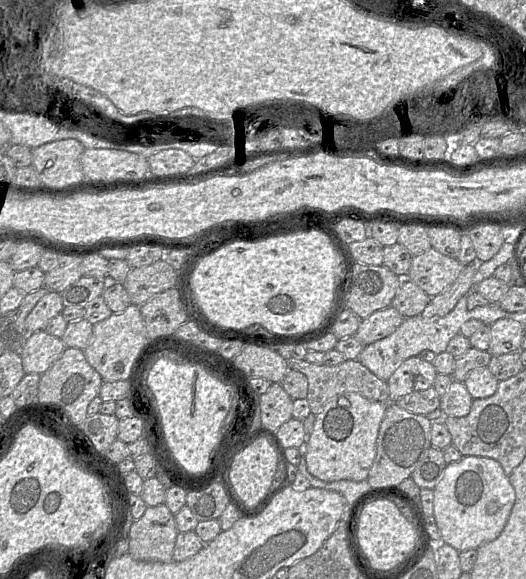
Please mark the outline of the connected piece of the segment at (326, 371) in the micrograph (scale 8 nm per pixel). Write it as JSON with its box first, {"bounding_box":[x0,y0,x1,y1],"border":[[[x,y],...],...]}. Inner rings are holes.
{"bounding_box":[285,359,390,415],"border":[[[285,359],[288,361],[288,370],[296,370],[303,373],[308,380],[307,401],[310,412],[317,415],[323,406],[333,397],[346,392],[356,392],[375,401],[390,402],[388,383],[375,376],[368,368],[358,360],[345,360],[338,365],[313,364],[306,360]]]}

